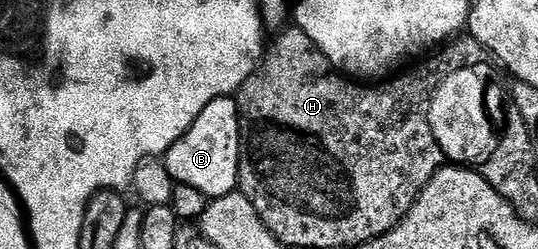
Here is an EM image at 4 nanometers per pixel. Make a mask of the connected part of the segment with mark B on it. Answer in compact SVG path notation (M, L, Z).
M233 97L217 98L196 116L192 128L172 144L164 156L168 172L177 184L196 188L206 199L228 196L238 190L238 165L240 164L240 124L238 103Z

